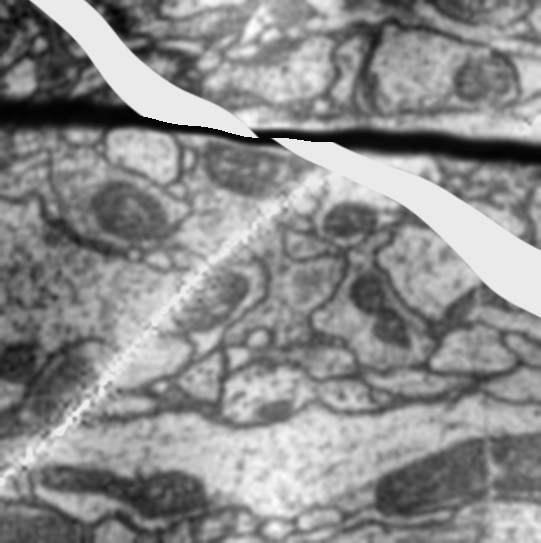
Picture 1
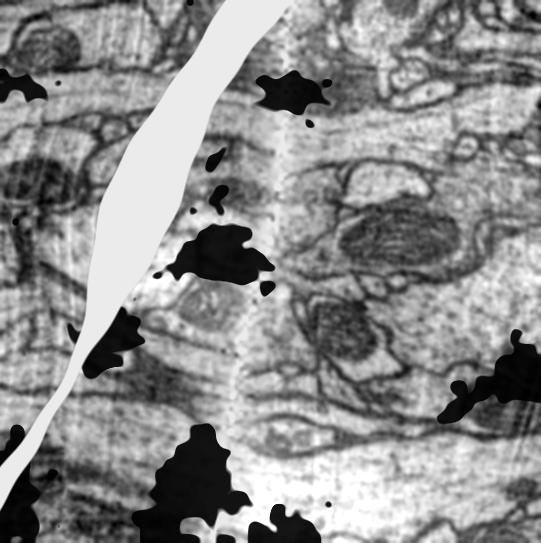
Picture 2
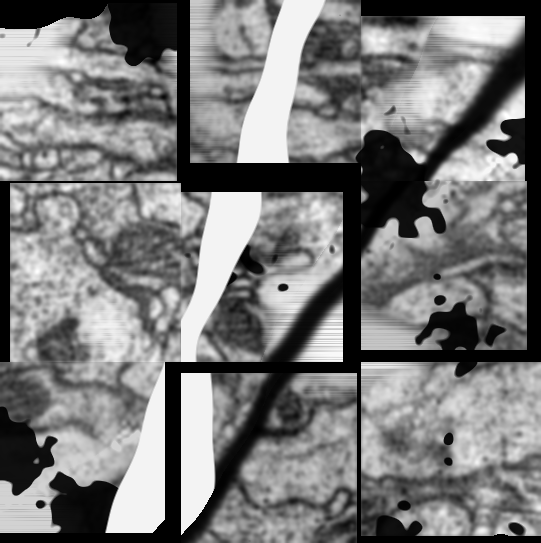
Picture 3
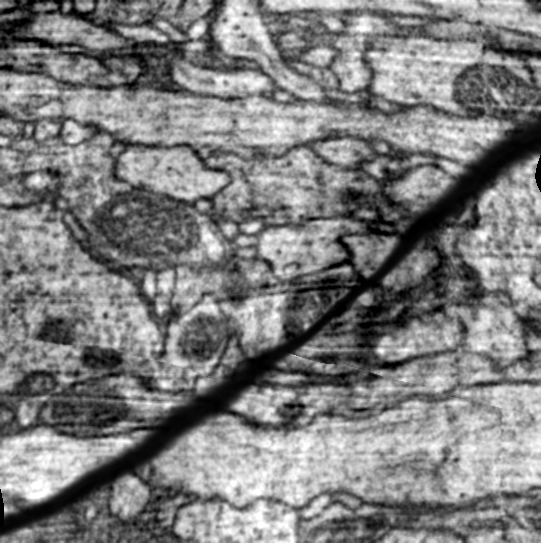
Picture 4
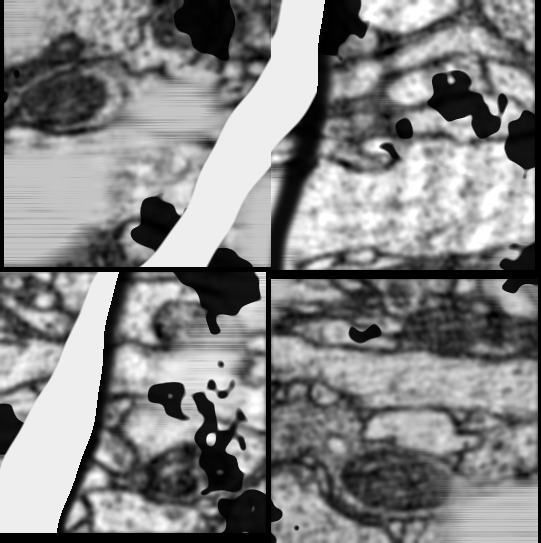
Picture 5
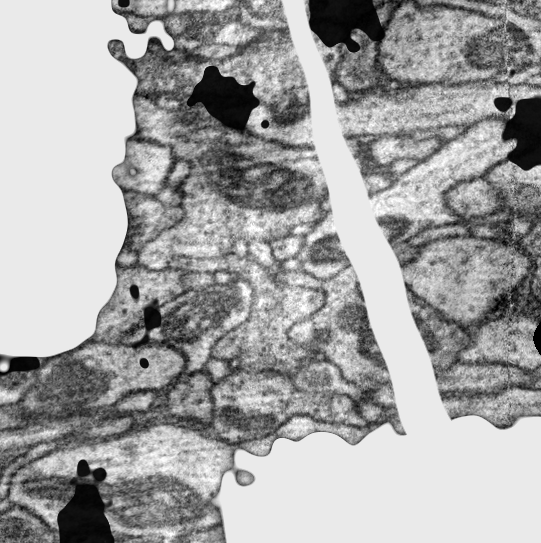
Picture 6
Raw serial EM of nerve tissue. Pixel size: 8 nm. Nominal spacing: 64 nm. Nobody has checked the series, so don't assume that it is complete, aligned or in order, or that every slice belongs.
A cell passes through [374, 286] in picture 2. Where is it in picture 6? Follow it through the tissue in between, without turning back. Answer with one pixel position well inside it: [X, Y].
[244, 189]

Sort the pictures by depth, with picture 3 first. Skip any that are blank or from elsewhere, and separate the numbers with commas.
3, 4, 5, 2, 1, 6

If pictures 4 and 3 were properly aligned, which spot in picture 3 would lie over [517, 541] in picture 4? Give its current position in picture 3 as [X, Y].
[517, 511]

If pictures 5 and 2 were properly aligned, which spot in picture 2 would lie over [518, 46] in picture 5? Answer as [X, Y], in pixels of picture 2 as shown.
[0, 299]

